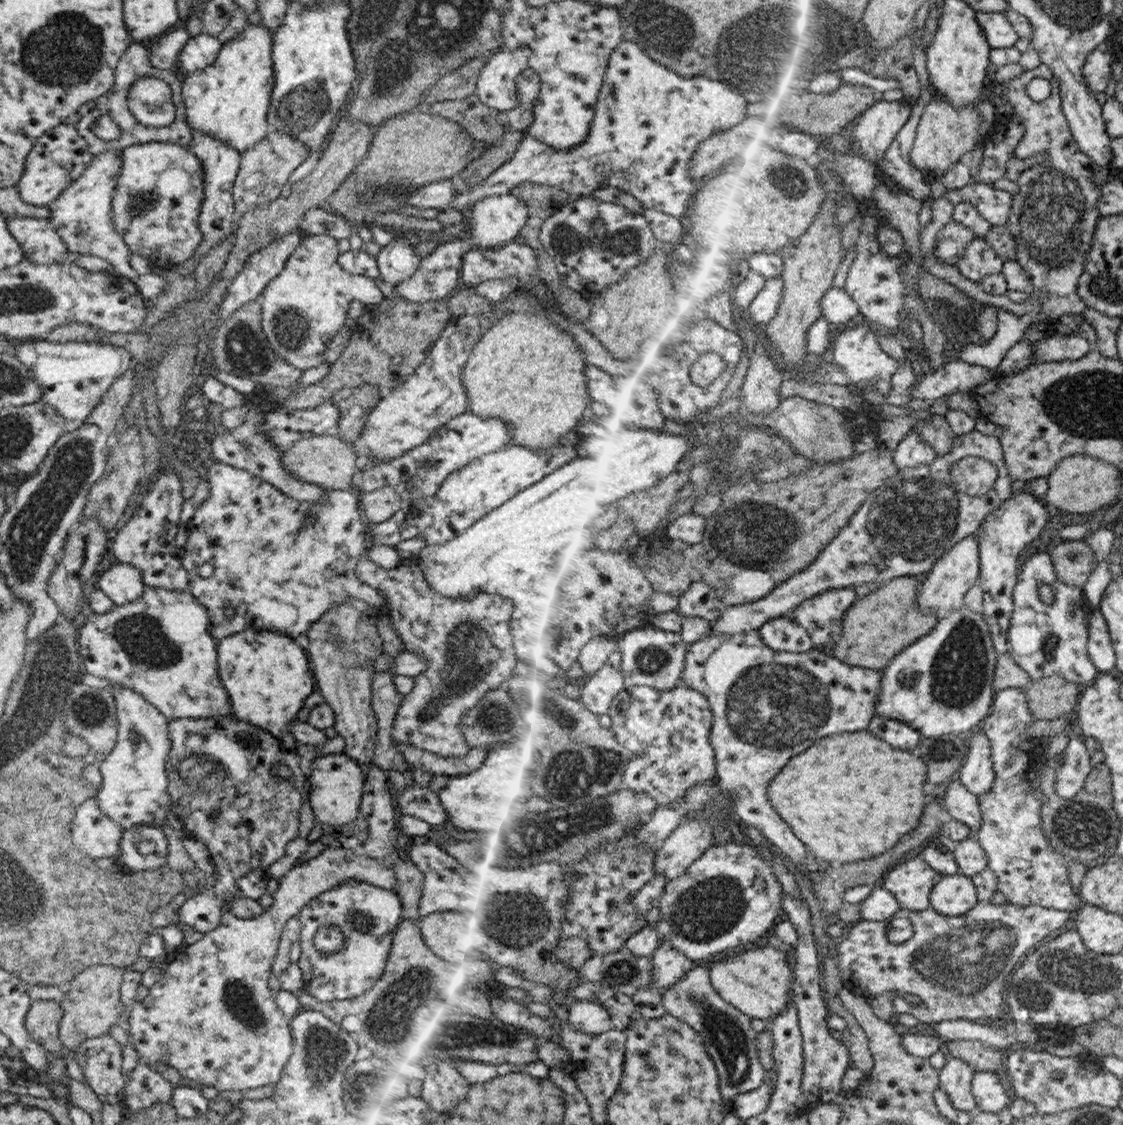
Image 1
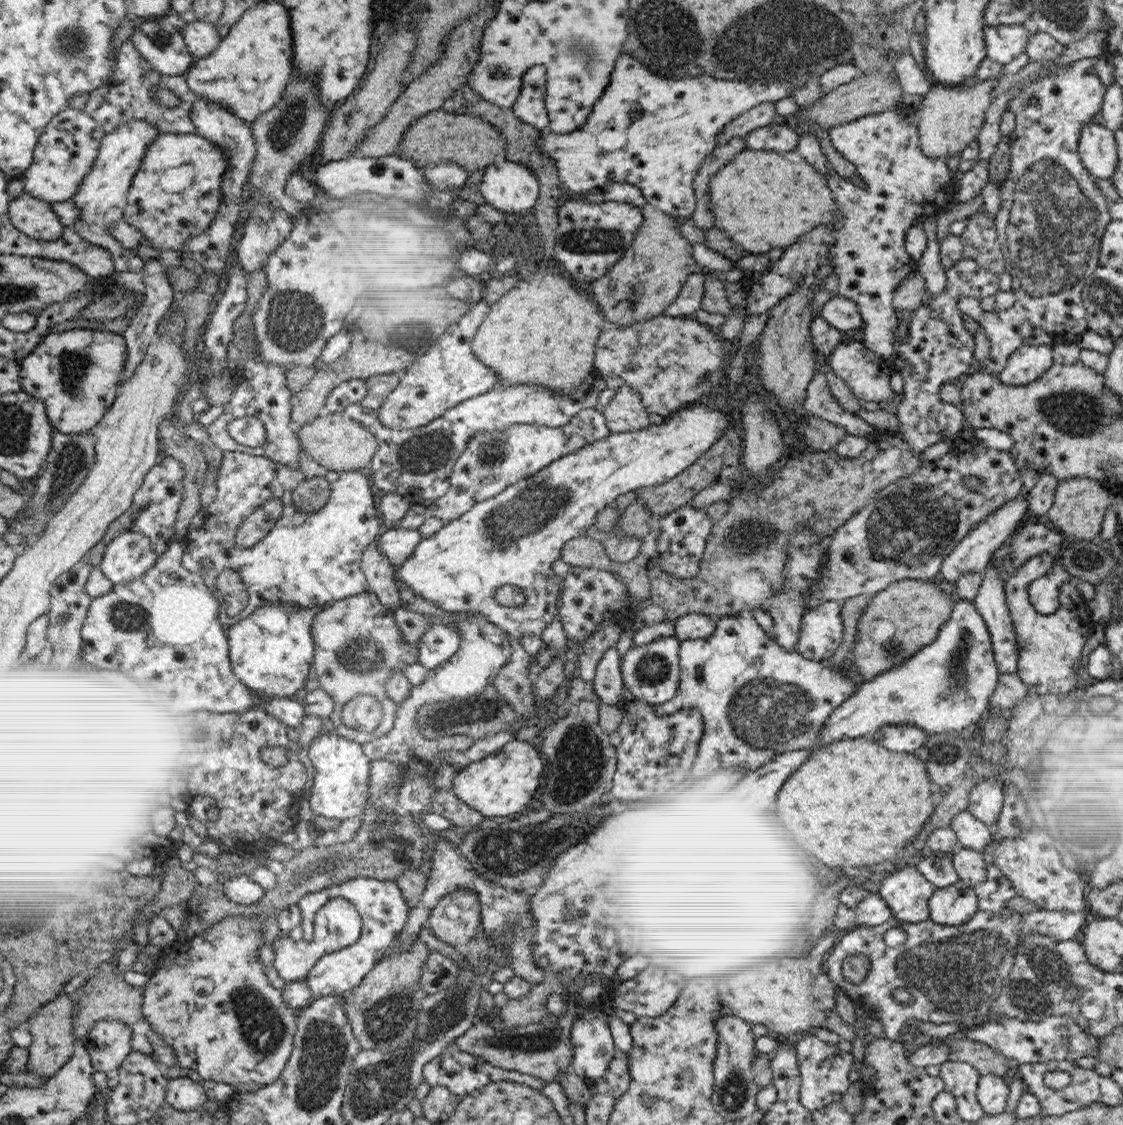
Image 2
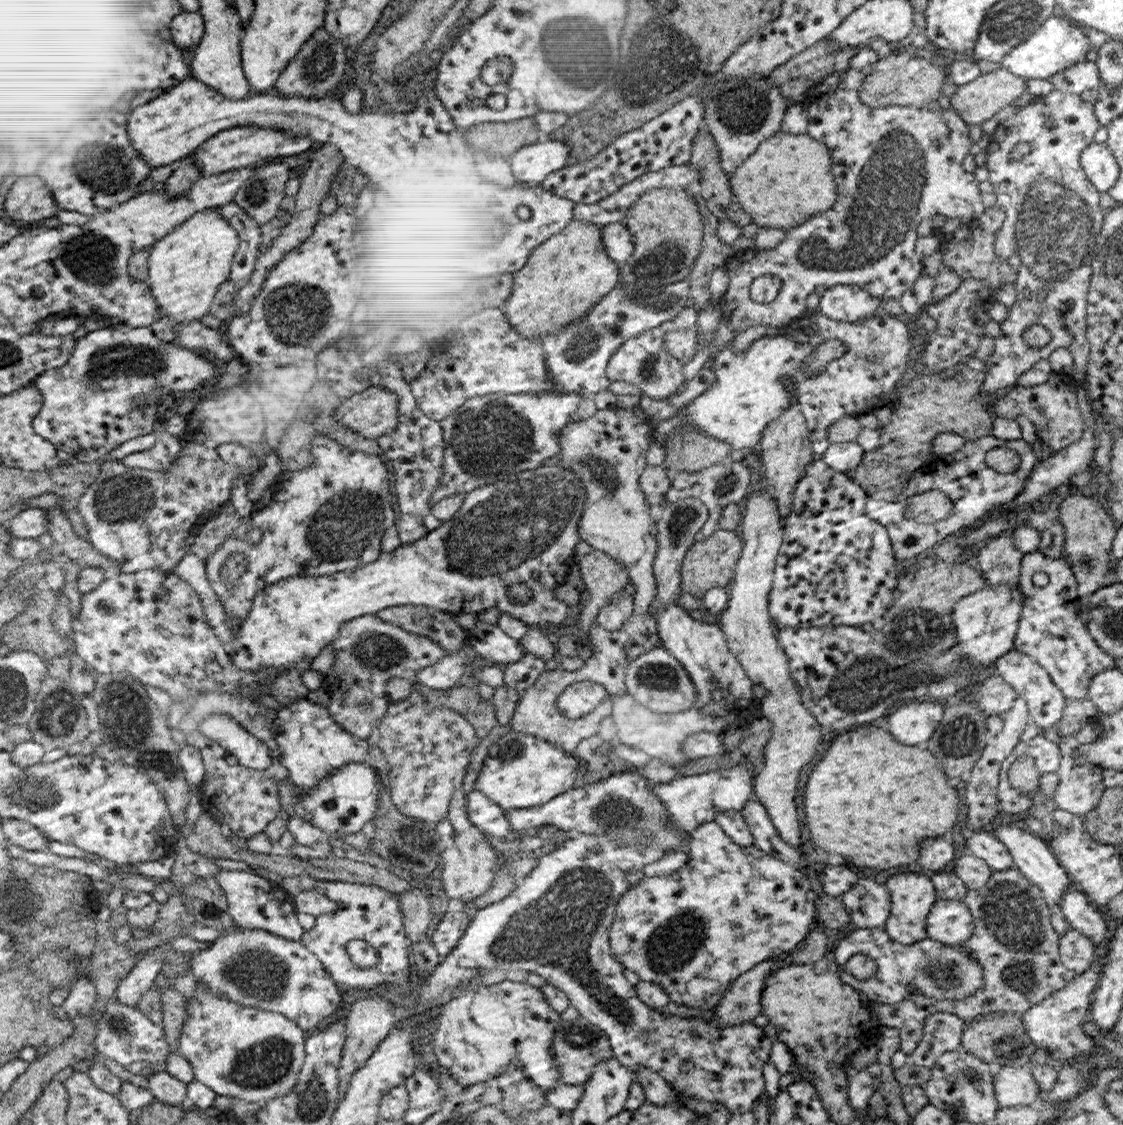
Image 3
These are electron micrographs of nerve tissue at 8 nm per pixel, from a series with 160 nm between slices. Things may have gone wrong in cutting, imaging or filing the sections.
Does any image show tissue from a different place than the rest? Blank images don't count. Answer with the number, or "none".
none

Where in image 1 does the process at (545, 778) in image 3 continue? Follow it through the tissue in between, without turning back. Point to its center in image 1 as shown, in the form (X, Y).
(483, 800)

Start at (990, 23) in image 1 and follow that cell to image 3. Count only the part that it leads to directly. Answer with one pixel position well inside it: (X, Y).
(1058, 44)

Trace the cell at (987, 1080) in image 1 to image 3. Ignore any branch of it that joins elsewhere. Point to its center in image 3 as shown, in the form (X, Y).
(1015, 1087)

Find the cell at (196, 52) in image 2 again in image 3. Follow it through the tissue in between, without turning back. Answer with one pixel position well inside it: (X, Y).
(187, 30)

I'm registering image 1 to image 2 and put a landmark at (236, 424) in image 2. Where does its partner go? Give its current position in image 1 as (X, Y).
(233, 432)

